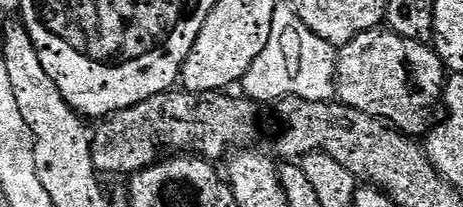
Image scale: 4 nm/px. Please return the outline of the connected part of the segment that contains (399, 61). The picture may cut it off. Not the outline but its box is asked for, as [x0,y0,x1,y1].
[336,29,447,137]

